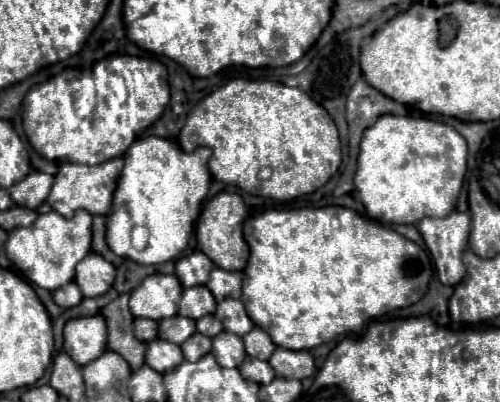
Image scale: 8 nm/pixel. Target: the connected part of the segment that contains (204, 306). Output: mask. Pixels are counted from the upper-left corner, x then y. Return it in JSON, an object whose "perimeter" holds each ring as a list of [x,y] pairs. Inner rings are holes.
{"perimeter":[[[207,286],[185,288],[181,304],[179,304],[179,316],[187,316],[187,318],[197,320],[201,316],[213,314],[215,306],[217,306],[217,302]]]}

